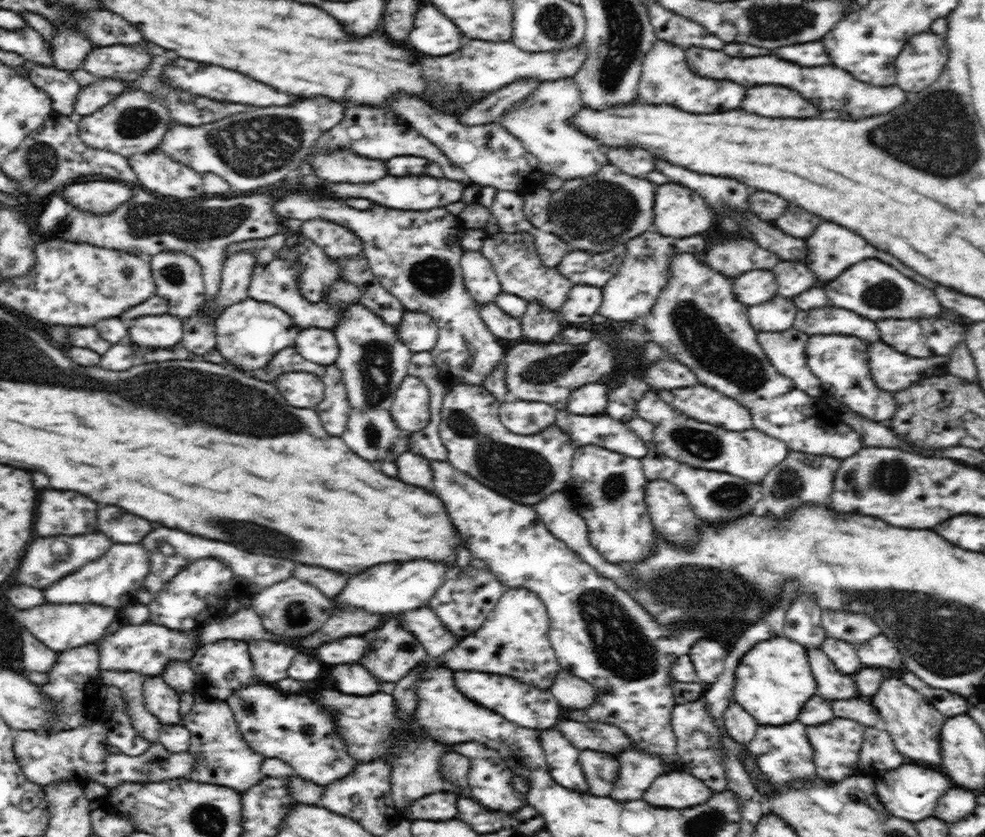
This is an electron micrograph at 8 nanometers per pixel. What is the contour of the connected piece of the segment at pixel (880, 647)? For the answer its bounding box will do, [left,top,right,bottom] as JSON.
[857,636,902,670]

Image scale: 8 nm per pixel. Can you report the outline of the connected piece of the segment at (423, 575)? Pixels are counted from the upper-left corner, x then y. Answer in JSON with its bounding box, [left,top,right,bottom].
[334,560,448,615]

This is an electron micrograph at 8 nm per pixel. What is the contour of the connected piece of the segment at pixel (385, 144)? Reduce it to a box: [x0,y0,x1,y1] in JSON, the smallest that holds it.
[314,106,466,182]

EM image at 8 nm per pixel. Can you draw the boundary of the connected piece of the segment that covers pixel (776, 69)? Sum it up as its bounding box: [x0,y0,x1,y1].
[686,47,906,118]

